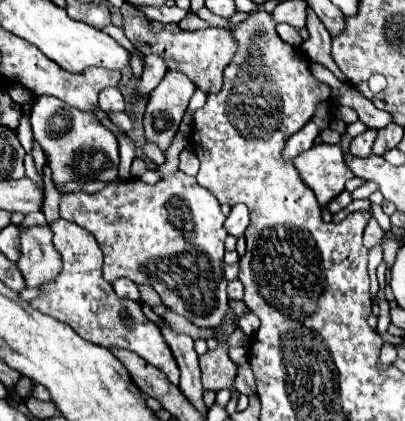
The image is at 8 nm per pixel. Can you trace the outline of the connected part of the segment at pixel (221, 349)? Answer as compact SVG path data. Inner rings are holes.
M230 308L230 316L226 318L226 324L220 324L216 328L216 340L218 340L218 348L216 350L208 350L204 356L199 357L199 365L201 370L201 382L204 390L230 390L232 394L238 394L234 380L236 380L236 370L238 366L230 360L228 350L228 336L238 328L238 316L234 314L234 310Z

